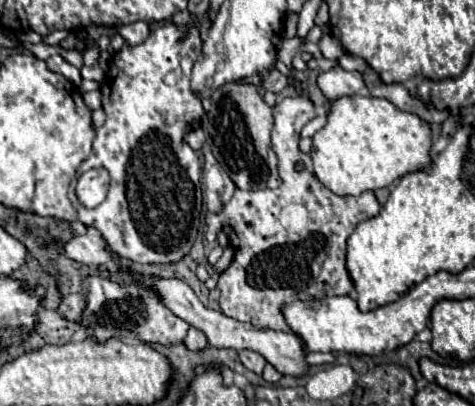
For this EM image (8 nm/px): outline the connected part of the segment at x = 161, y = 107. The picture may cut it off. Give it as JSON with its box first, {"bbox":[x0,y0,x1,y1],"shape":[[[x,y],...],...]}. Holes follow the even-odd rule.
{"bbox":[69,23,205,263],"shape":[[[173,23],[155,25],[147,41],[137,47],[123,45],[123,49],[111,57],[107,77],[101,85],[107,119],[105,125],[97,129],[91,155],[81,163],[77,177],[91,167],[105,167],[111,175],[111,187],[107,199],[91,209],[91,213],[77,201],[74,183],[69,187],[69,199],[79,221],[99,229],[109,247],[133,263],[177,263],[191,251],[197,237],[201,163],[183,137],[189,125],[205,115],[199,97],[189,91],[191,69],[199,53],[201,39],[197,27]],[[171,71],[175,71],[175,85],[167,83]]]}

